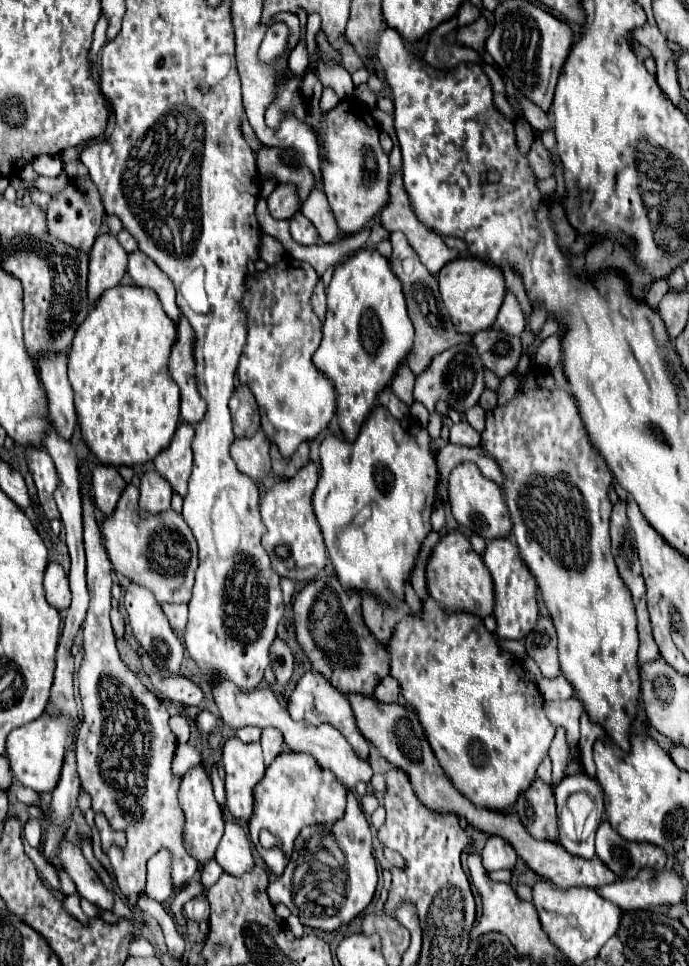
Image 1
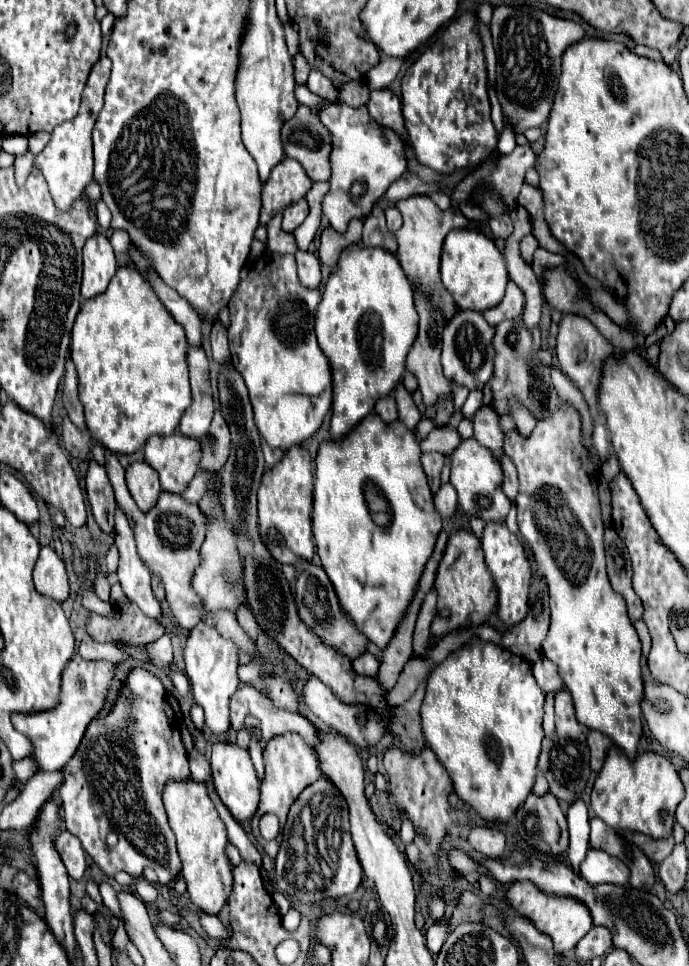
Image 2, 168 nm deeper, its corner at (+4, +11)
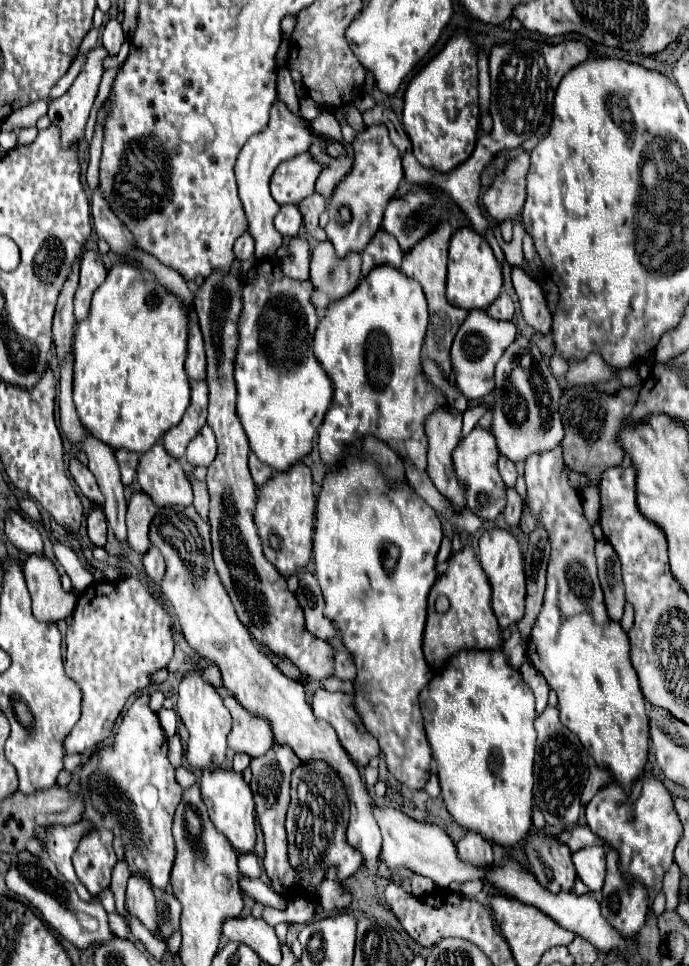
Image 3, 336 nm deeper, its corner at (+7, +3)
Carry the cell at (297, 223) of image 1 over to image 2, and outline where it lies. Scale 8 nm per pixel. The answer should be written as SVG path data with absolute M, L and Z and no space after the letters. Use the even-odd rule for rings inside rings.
M302 198L302 200L290 204L290 206L284 210L284 214L282 214L282 228L284 228L286 232L292 232L294 228L298 228L298 226L306 220L306 216L308 216L308 204L306 204L306 200Z

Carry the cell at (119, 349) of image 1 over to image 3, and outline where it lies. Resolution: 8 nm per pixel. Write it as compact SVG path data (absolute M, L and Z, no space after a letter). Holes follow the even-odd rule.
M117 264L117 266L113 266L109 270L107 280L93 294L89 318L81 320L77 324L77 330L75 330L75 352L73 354L75 354L75 364L73 364L73 400L75 400L75 408L77 408L77 414L79 414L79 420L93 436L97 436L97 440L101 440L103 444L109 444L111 448L125 448L125 450L137 452L137 454L147 452L155 442L161 440L161 436L171 426L175 426L181 420L185 408L189 406L189 378L187 378L185 368L183 368L185 356L187 356L187 314L185 314L185 310L181 308L181 304L173 296L169 296L163 288L159 288L155 284L153 274L149 274L147 270L143 270L143 268L135 266L135 264Z

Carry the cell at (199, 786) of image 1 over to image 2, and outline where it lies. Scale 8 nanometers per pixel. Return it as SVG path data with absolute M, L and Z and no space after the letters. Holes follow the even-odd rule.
M186 780L184 784L168 784L164 790L164 806L168 812L170 828L178 840L182 876L188 884L190 902L200 912L218 916L232 892L232 864L226 854L226 826L208 796L206 784L194 780Z

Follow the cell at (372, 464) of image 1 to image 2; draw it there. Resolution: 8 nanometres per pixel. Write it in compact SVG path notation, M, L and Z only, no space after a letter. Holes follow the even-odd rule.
M374 412L368 414L346 438L340 442L324 442L316 456L314 472L314 518L312 532L316 540L316 550L322 566L336 590L342 612L354 622L356 630L362 632L380 650L388 646L398 624L404 620L408 606L416 594L422 570L434 552L436 538L442 530L442 518L434 506L426 474L420 464L420 446L414 434L394 422L386 426ZM364 486L376 486L392 510L392 524L380 528L372 522L368 504L364 498Z

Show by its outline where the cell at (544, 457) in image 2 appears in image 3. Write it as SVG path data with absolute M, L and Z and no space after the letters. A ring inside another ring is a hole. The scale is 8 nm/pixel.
M561 444L547 452L537 452L525 460L527 496L523 508L537 518L537 528L543 528L549 538L551 558L547 566L547 590L541 614L531 630L527 644L527 656L531 664L545 676L551 690L559 696L561 722L579 736L581 744L589 750L599 766L607 766L613 778L625 788L631 788L633 780L643 772L649 750L649 718L645 712L645 698L637 684L635 668L629 660L629 636L619 622L609 620L605 612L605 598L597 578L595 560L595 536L585 520L583 502L579 492L569 482L569 466L563 460Z

